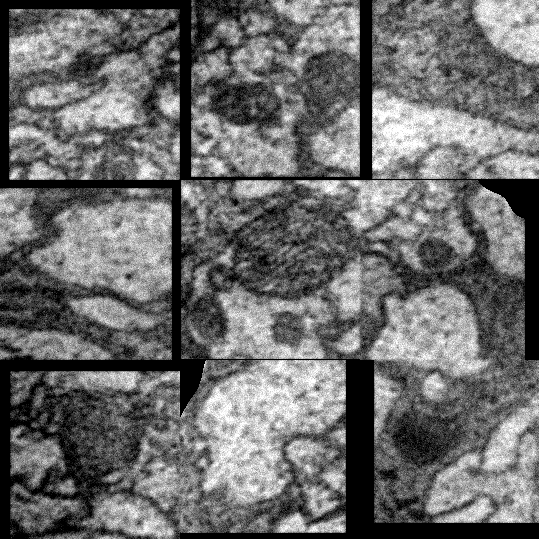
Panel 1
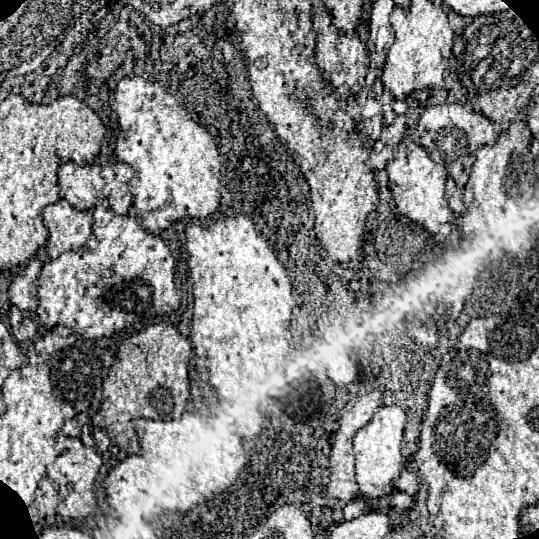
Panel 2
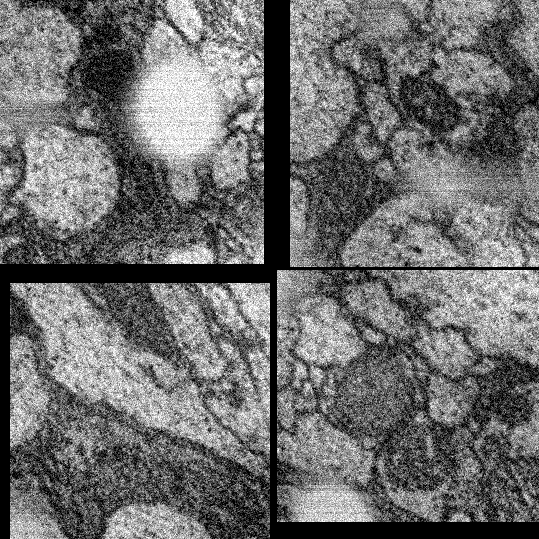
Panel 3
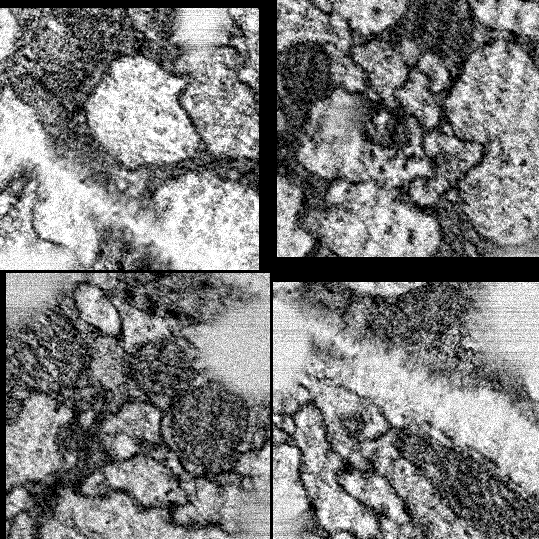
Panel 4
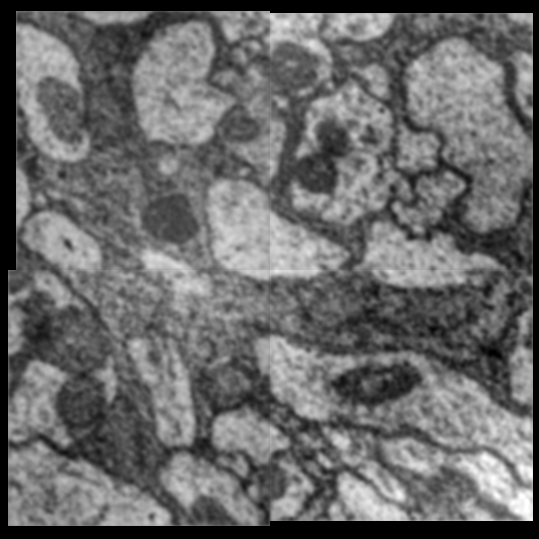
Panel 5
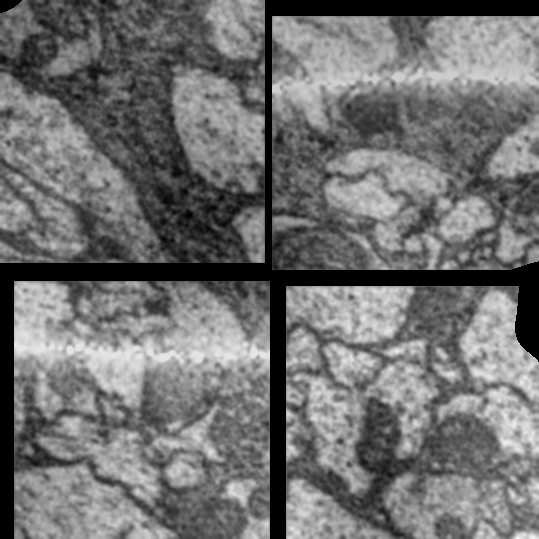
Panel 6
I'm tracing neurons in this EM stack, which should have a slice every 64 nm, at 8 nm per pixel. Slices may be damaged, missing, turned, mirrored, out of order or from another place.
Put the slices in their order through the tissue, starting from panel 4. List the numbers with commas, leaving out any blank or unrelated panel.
4, 3, 1, 6, 2, 5

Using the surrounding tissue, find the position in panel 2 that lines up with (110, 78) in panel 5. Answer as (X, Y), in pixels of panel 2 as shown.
(212, 521)

